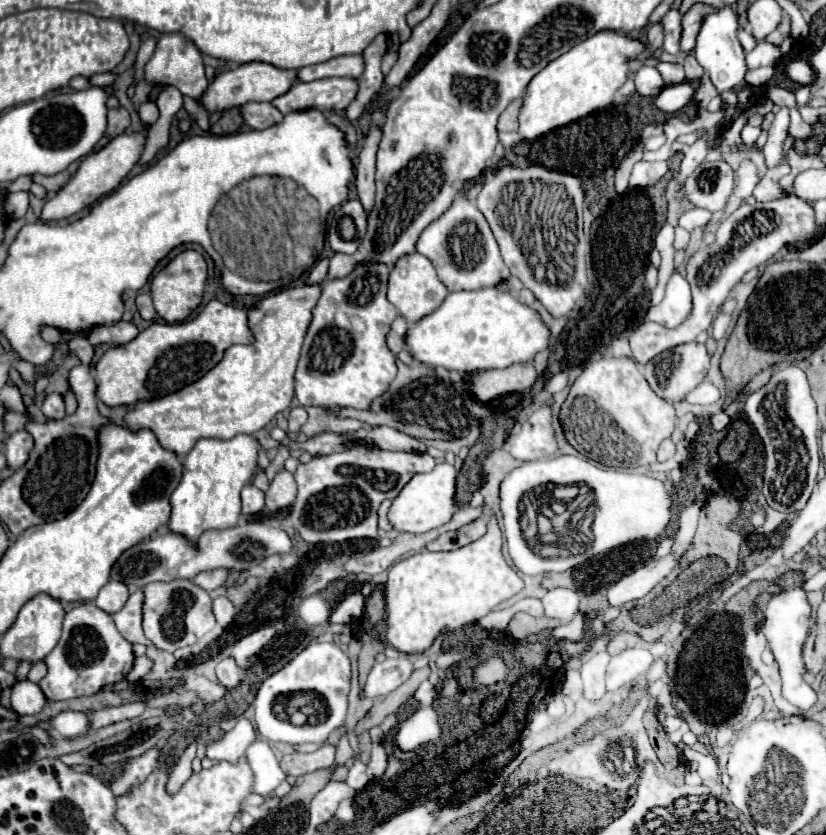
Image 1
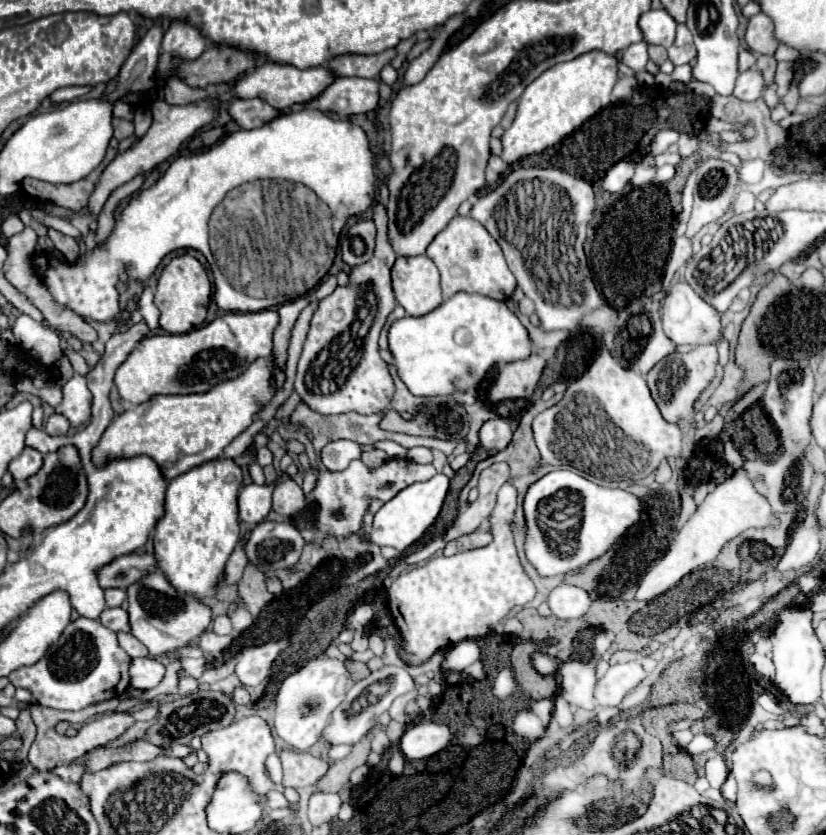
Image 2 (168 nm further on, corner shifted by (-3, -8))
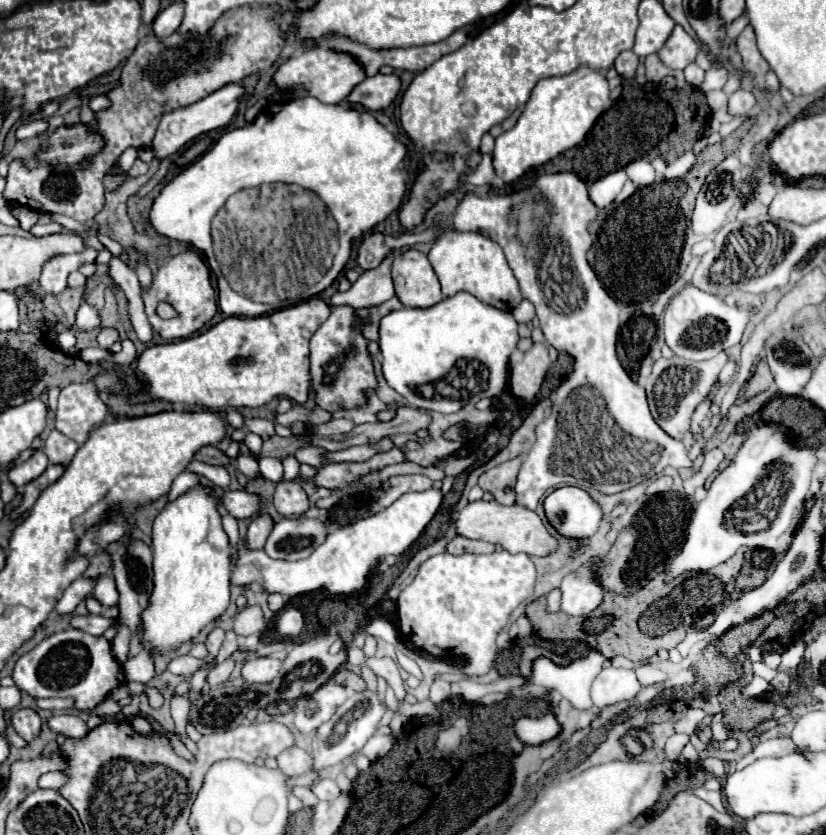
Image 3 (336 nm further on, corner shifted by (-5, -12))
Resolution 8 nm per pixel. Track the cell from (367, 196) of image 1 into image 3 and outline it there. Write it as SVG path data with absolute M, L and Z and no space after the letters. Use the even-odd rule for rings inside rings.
M336 306L328 320L310 338L310 374L316 392L316 404L324 410L336 412L340 408L354 408L366 402L366 390L376 388L374 368L368 354L368 340L362 336L362 324L354 308Z

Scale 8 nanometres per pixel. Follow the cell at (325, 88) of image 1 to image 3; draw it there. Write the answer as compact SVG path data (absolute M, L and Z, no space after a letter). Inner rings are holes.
M396 72L376 74L360 82L348 96L348 102L362 104L366 110L376 112L390 106L390 102L398 96L398 92L400 92L400 76Z

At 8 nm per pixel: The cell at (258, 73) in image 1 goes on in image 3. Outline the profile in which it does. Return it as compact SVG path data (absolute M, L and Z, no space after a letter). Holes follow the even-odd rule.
M320 46L304 50L300 58L288 58L274 74L274 82L278 84L278 88L290 92L290 98L314 96L324 104L340 104L364 78L364 68L360 68L360 64L352 60L352 56L344 56L344 52L332 52L330 48Z

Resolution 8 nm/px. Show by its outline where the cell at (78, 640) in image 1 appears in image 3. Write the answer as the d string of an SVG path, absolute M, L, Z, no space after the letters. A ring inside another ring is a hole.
M62 630L44 638L30 652L22 654L12 674L16 686L34 698L76 698L76 708L94 710L106 700L110 690L124 684L122 666L112 656L110 642L104 636L90 636L82 630Z

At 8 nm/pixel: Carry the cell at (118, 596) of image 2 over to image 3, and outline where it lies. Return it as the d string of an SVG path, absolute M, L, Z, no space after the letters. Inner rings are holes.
M102 574L100 584L96 584L96 588L94 588L94 596L104 606L116 606L118 604L118 590L116 590L114 578Z

